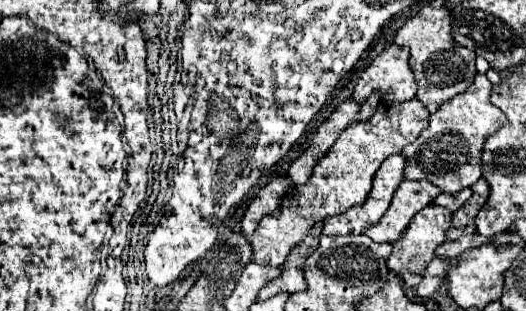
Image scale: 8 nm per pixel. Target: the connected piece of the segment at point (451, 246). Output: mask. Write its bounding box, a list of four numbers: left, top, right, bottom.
[436,234,493,258]

